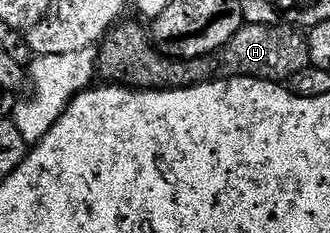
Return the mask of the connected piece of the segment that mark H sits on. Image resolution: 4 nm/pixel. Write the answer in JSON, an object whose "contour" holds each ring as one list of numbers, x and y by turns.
{"contour":[[121,21,104,35,98,46,98,74,105,83,120,84,134,90,185,90,191,86,201,86,225,78,265,78,270,84,284,84,298,72,309,65,308,39,299,29,288,24,275,26,244,27,214,54,197,58,168,58,161,54,152,43,152,36,147,25,139,26,136,22]]}

